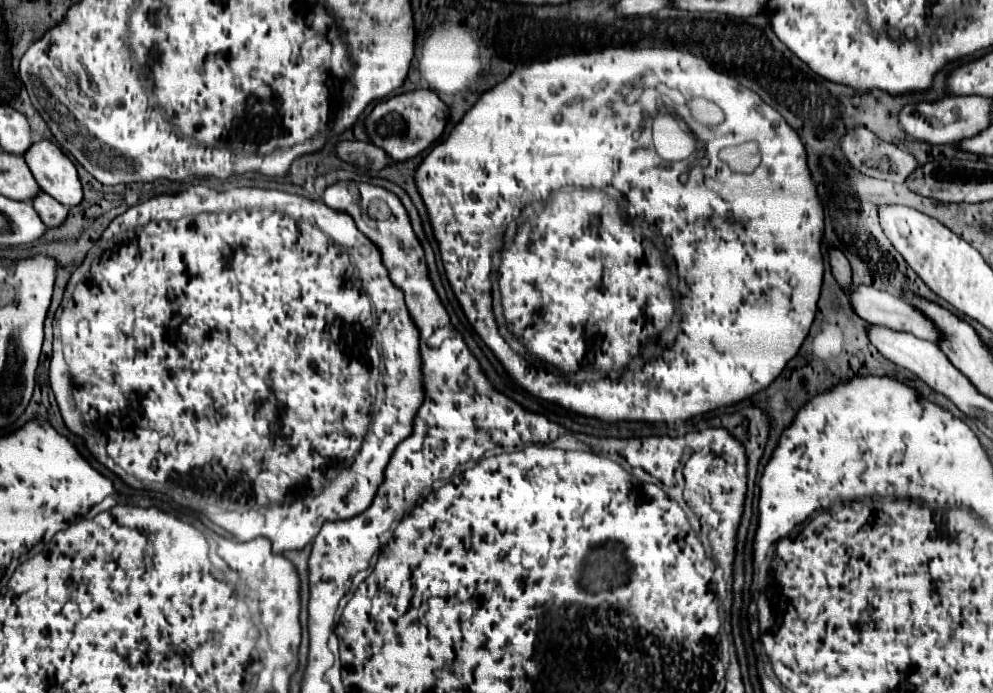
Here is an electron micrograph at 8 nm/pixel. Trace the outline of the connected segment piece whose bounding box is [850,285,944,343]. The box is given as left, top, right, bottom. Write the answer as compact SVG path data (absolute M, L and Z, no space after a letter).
M860 285L852 291L850 295L850 303L854 307L854 311L866 319L868 323L874 323L874 325L884 325L888 329L894 329L894 331L904 331L904 333L912 333L914 337L918 339L924 339L924 341L930 341L930 343L940 343L944 339L942 331L932 323L932 319L928 319L918 307L910 305L908 301L904 301L902 297L894 297L886 291L878 291L878 289L872 289L872 287L866 287L866 285Z

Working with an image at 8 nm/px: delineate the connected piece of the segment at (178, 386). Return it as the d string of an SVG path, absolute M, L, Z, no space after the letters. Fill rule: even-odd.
M196 185L196 187L188 187L188 189L186 189L186 191L184 191L184 193L178 193L178 195L160 195L160 197L154 197L154 199L150 199L150 201L146 201L146 203L142 203L142 205L136 205L136 207L132 207L132 209L130 209L130 211L126 211L126 215L124 215L124 217L122 217L122 219L120 219L120 221L118 221L118 219L116 219L116 221L114 221L114 223L110 223L110 229L106 229L106 231L108 231L108 235L106 235L106 237L104 237L104 239L100 239L100 241L98 241L98 243L96 243L96 245L94 245L94 247L92 247L92 249L90 249L90 251L88 251L88 255L86 255L86 259L84 259L84 263L82 263L82 267L80 267L80 269L78 269L78 271L76 271L76 273L74 273L74 275L72 275L72 279L70 279L70 283L68 283L68 287L66 287L66 291L64 291L64 299L62 299L62 305L60 305L60 307L62 307L62 313L60 313L60 319L58 319L58 321L54 321L54 353L52 353L52 357L51 357L51 359L50 359L50 386L51 386L51 388L52 388L52 391L53 391L53 393L54 393L54 395L55 395L55 398L56 398L56 401L57 401L57 403L58 403L58 405L60 405L60 411L62 411L62 417L64 417L64 423L66 423L66 427L68 427L68 429L70 429L70 431L74 431L74 433L78 433L78 435L94 435L94 437L96 437L96 445L94 445L94 447L96 447L96 449L94 449L94 453L98 453L98 449L106 449L106 451L108 451L108 455L110 455L110 457L112 457L112 459L114 459L114 461L116 461L116 463L118 463L118 465L120 465L120 467L122 467L122 469L124 469L124 471L126 471L126 473L128 473L128 475L134 475L134 479L136 479L136 481L140 481L140 483L148 483L148 485L158 485L158 487L162 487L162 491L164 491L164 493L168 493L168 495L170 495L170 497L172 497L172 499L174 499L174 501L176 501L176 503L178 503L178 505L182 505L182 507L190 507L190 509L194 509L194 511L202 511L202 513L206 513L206 515L208 515L208 517L210 517L210 521L214 521L214 523L216 523L216 525L220 525L220 527L224 527L224 529L228 529L228 531L230 531L230 533L232 533L232 535L234 535L234 537L236 537L236 539L238 539L238 541L250 541L250 539L254 539L254 537L260 537L260 535L264 535L264 537L268 537L268 539L270 539L270 541L272 541L272 549L274 549L274 553L284 553L284 551L292 551L292 549L302 549L302 547L304 547L304 545L308 545L308 543L310 543L310 541L312 541L312 539L314 539L314 537L310 537L310 521L314 521L314 529L320 529L320 527L322 527L322 525L324 525L324 521L328 521L328 519L346 519L346 517L354 517L354 515L356 515L356 513L362 513L362 509L366 509L366 505L370 505L370 501L372 501L372 499L374 499L374 491L376 491L376 489L378 489L378 485L380 485L380 483L382 483L382 477L384 477L384 467L386 467L386 465L388 465L388 461L390 461L390 453L394 453L394 449L396 449L396 445L398 445L398 443L400 443L400 441L404 441L404 439L406 439L406 437L408 437L408 435L410 435L410 433L412 433L412 419L414 419L414 413L416 413L416 409L418 409L418 407L420 407L420 405L422 405L422 401L424 401L424 389L422 389L422 371L420 371L420 357L418 357L418 329L416 329L416 325L414 325L414 321L410 321L410 313L408 313L408 309L406 309L406 303L404 303L404 301L402 301L402 291L400 291L400 289L398 289L398 287L394 287L394 283L392 283L392 281L390 281L390 279L388 279L388 273L386 273L386 267L384 267L384 265L382 265L382 259L380 259L380 253L378 253L378 249L376 249L376 245L374 245L374 243L372 243L372 241L370 241L370 239L368 239L368 237L366 237L366 235L362 235L362 233L360 233L360 231L358 231L358 227L356 227L356 225L354 225L354 219L352 219L352 217L350 217L350 215L348 215L348 213L334 213L334 209L330 209L330 207L328 207L328 205L324 205L324 203L322 203L322 201L310 201L310 199L304 199L304 197L298 197L298 195L290 195L290 193L284 193L284 191L276 191L276 189L258 189L258 187L238 187L238 189L228 189L228 191L224 191L224 193L222 193L222 191L216 191L216 189L212 189L212 187L204 187L204 185ZM310 225L314 225L314 229L316 229L316 233L314 233L314 235L312 235L312 237L310 237ZM360 315L362 315L362 317L364 317L364 319L368 319L368 317L372 317L372 319L374 319L374 321L372 321L372 325L374 325L374 327L364 327L364 319L362 319L362 321L360 321ZM378 327L382 327L382 357L380 357L380 345L378 345L378 335L376 335L376 331L374 331L374 329L378 329ZM352 361L358 361L358 363L360 363L360 369L356 369L356 375L358 375L358 381L356 381L356 385L354 385L354 387L344 387L344 371L342 371L342 365L348 365L348 363L352 363Z

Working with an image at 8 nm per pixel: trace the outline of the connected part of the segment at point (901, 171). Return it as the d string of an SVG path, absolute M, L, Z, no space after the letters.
M868 129L850 131L842 139L842 151L858 171L892 183L906 183L906 179L920 167L908 151L878 139Z

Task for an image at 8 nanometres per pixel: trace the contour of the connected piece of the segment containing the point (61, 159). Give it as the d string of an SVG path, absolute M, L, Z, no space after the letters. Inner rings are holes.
M50 141L34 143L26 151L24 159L44 193L66 207L76 207L82 203L84 195L78 171L58 145Z

